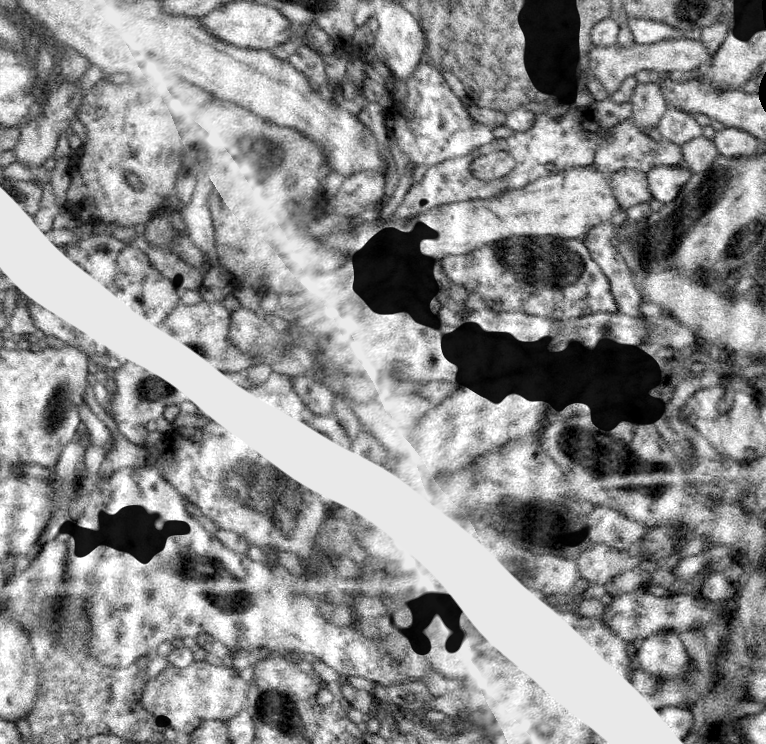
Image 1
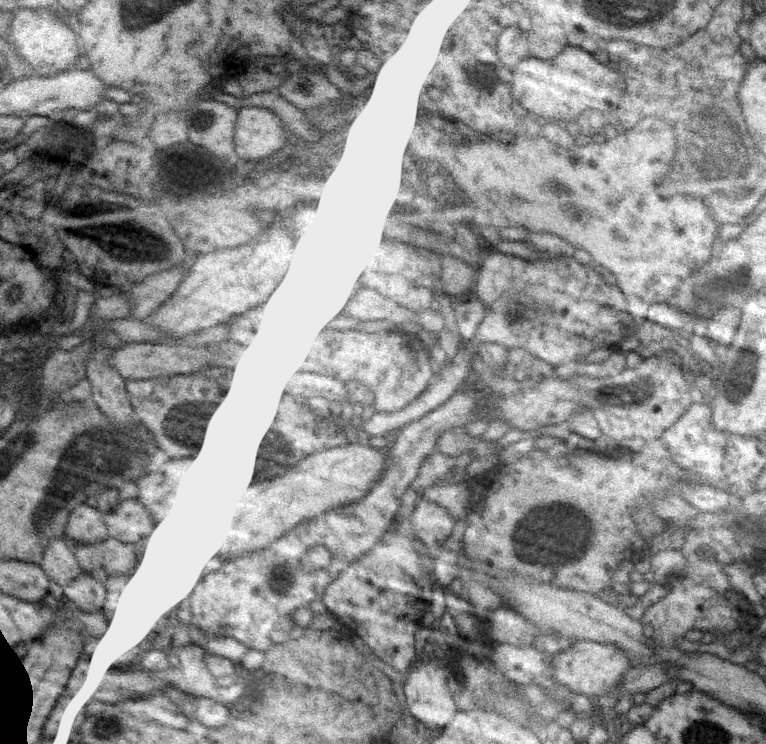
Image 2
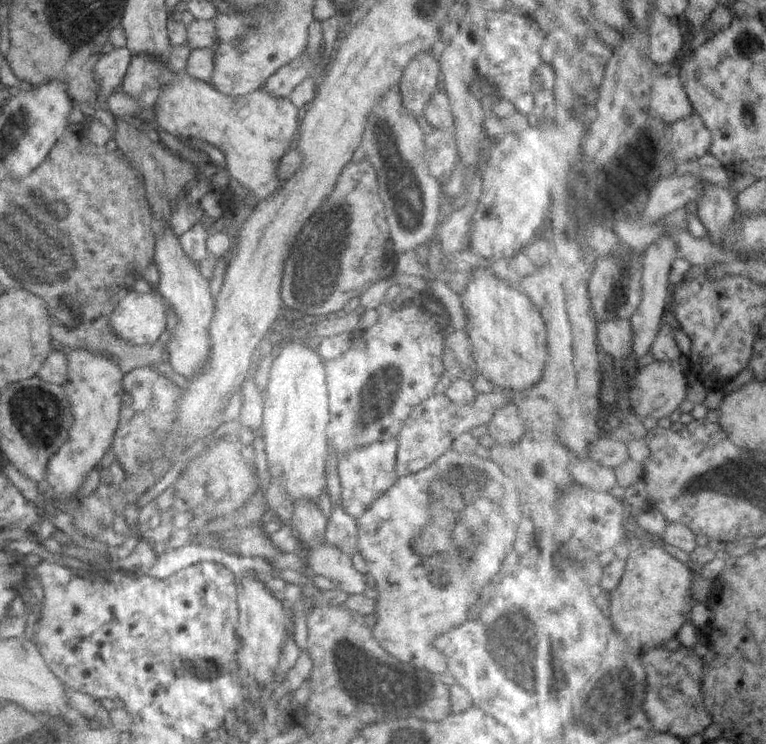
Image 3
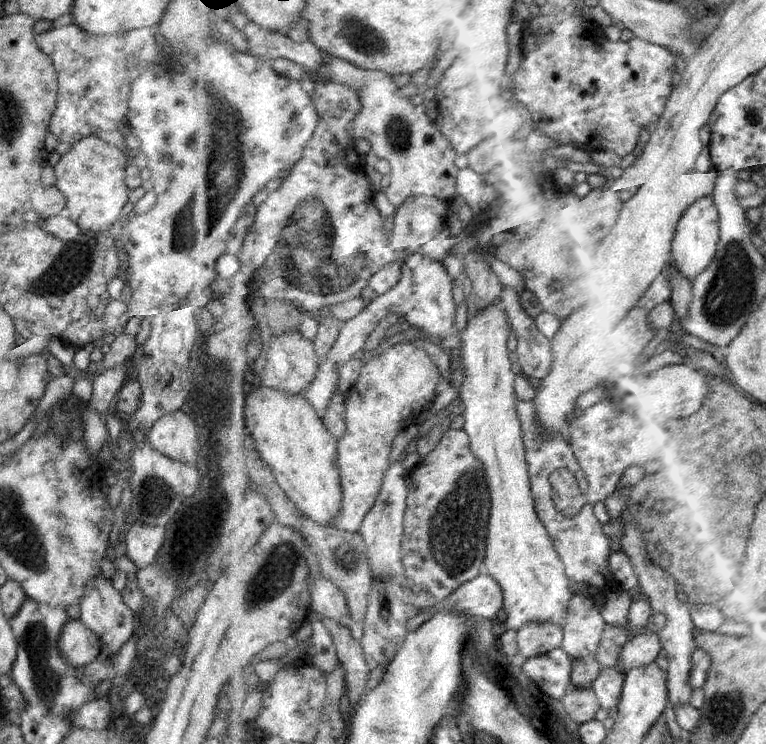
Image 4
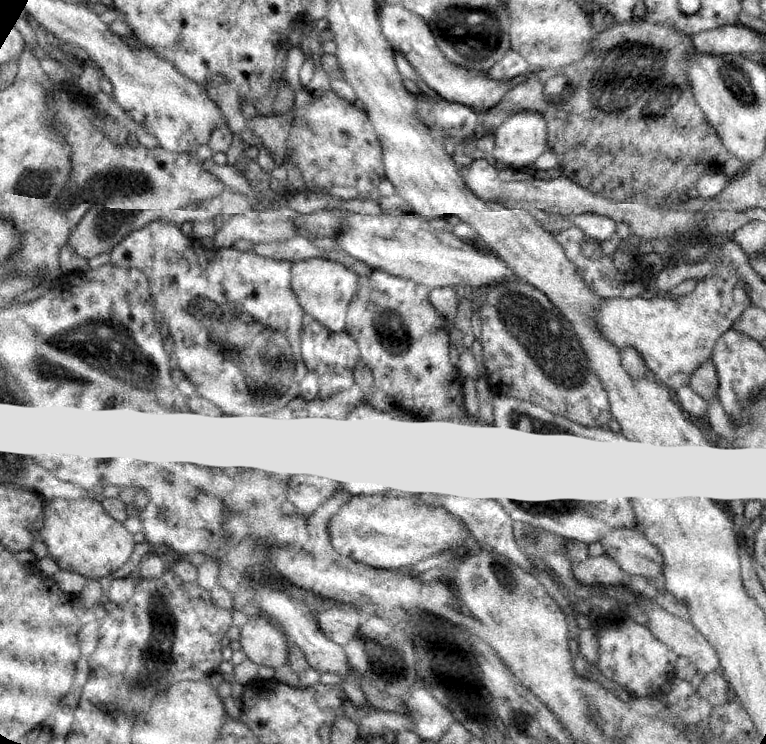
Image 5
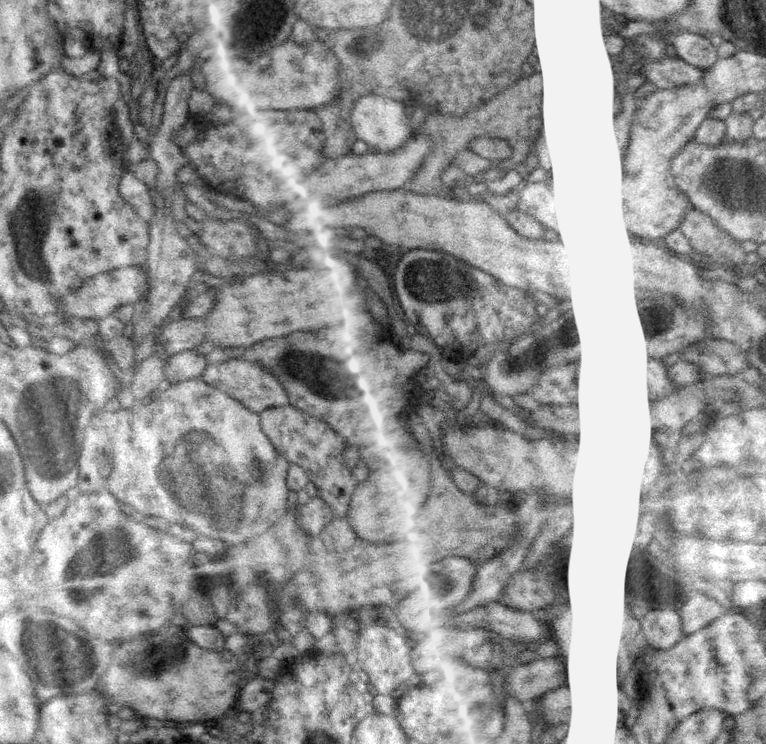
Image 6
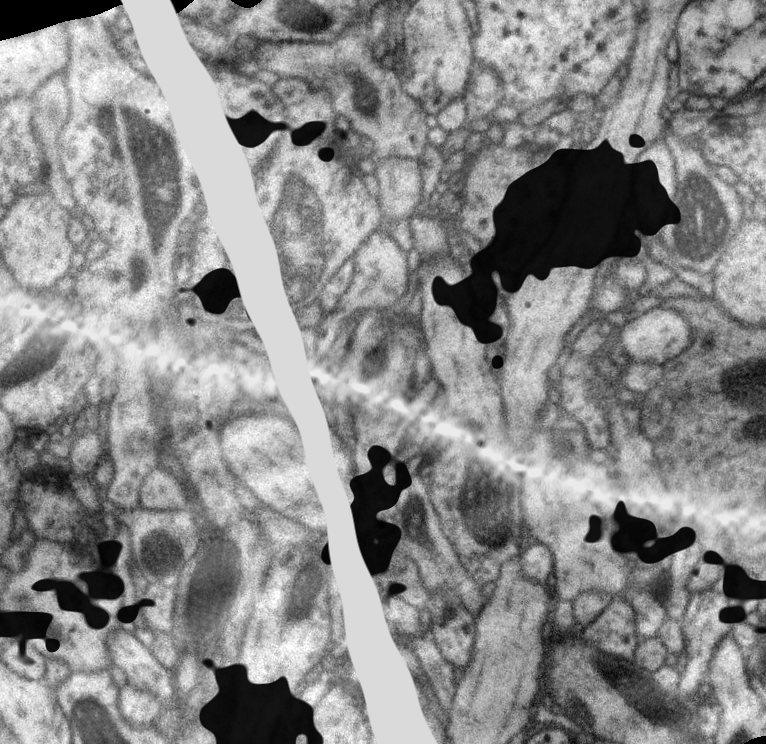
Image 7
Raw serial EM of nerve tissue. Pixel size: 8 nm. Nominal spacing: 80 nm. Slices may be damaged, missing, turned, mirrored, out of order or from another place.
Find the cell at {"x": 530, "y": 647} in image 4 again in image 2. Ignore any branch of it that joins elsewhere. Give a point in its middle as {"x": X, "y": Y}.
{"x": 130, "y": 521}

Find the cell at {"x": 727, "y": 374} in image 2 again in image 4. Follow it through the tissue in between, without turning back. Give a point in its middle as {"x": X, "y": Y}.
{"x": 365, "y": 1}

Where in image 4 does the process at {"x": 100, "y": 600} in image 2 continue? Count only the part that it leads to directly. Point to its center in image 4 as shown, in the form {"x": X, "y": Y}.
{"x": 609, "y": 688}

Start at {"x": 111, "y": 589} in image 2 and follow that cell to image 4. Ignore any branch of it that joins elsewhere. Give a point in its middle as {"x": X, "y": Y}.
{"x": 640, "y": 651}

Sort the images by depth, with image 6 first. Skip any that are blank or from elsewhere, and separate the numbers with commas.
6, 3, 5, 7, 4, 1, 2

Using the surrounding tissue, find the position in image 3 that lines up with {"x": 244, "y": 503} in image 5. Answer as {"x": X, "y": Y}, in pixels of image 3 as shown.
{"x": 546, "y": 466}

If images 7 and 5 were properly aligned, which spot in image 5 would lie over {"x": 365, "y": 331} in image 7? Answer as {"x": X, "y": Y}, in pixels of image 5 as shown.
{"x": 366, "y": 330}

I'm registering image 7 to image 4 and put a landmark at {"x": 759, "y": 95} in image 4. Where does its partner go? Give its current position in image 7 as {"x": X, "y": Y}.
{"x": 710, "y": 5}

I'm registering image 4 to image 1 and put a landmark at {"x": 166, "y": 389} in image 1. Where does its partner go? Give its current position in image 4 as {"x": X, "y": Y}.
{"x": 397, "y": 163}

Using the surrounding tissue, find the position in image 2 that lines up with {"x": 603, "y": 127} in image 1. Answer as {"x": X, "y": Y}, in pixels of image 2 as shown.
{"x": 201, "y": 612}

